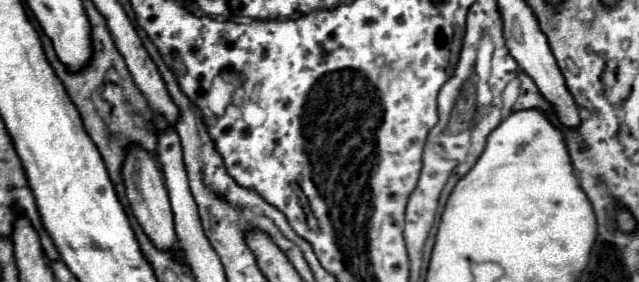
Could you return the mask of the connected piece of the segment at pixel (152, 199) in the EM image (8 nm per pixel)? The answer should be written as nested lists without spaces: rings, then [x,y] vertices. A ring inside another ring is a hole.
[[[131,147],[127,153],[127,159],[123,163],[123,179],[127,187],[127,199],[131,203],[133,215],[137,217],[139,225],[143,227],[145,235],[151,239],[151,243],[161,251],[173,251],[173,243],[177,243],[175,237],[175,223],[171,213],[171,203],[167,197],[167,187],[163,185],[163,173],[155,161],[155,157],[139,147]]]

